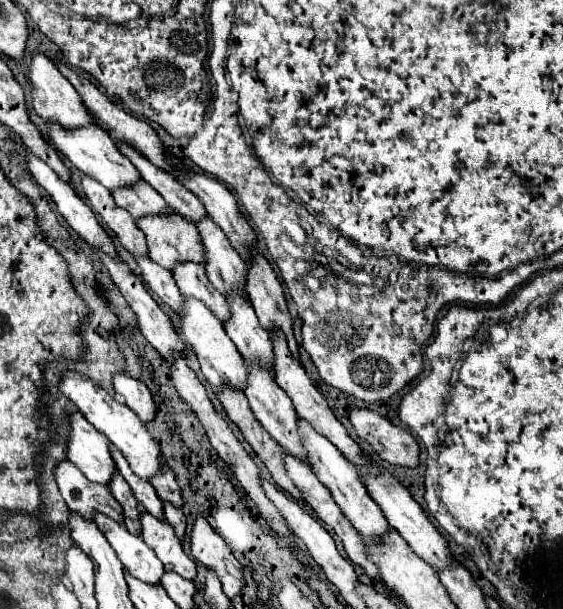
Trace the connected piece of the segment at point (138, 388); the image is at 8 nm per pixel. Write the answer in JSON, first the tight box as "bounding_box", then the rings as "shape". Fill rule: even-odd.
{"bounding_box":[113,374,155,422],"shape":[[[115,374],[113,386],[115,386],[117,396],[139,416],[141,422],[149,422],[155,418],[153,396],[141,380],[125,376],[125,374]]]}

